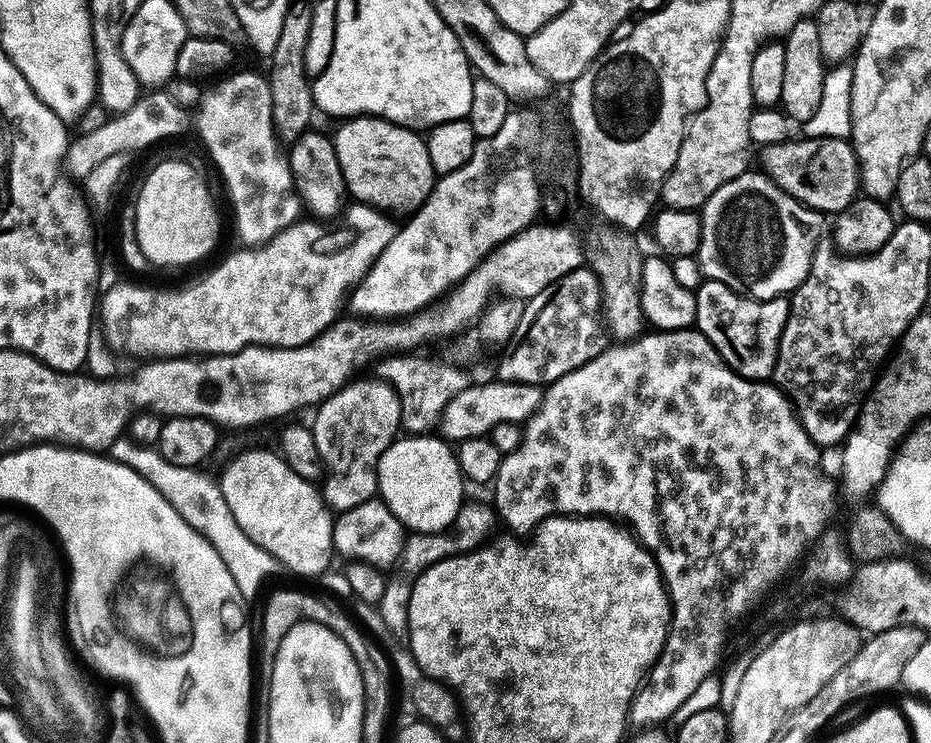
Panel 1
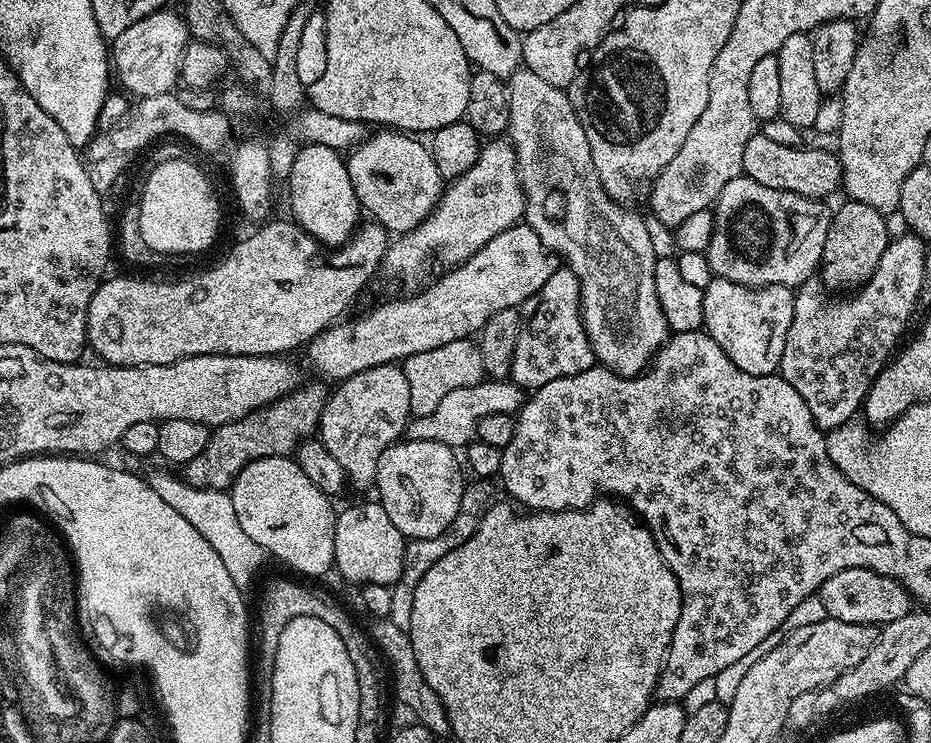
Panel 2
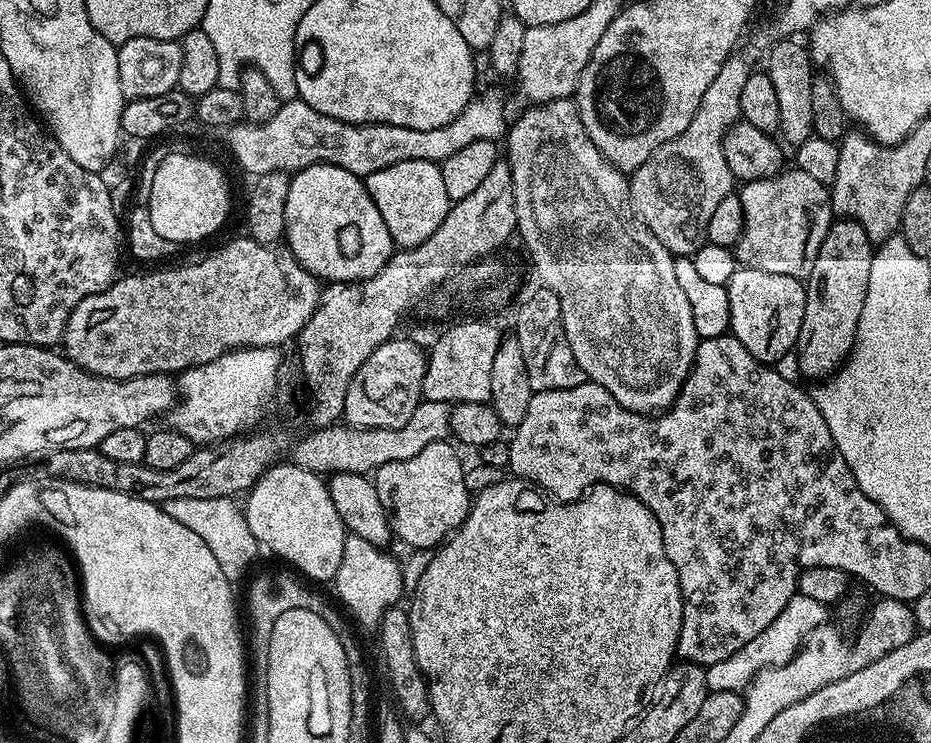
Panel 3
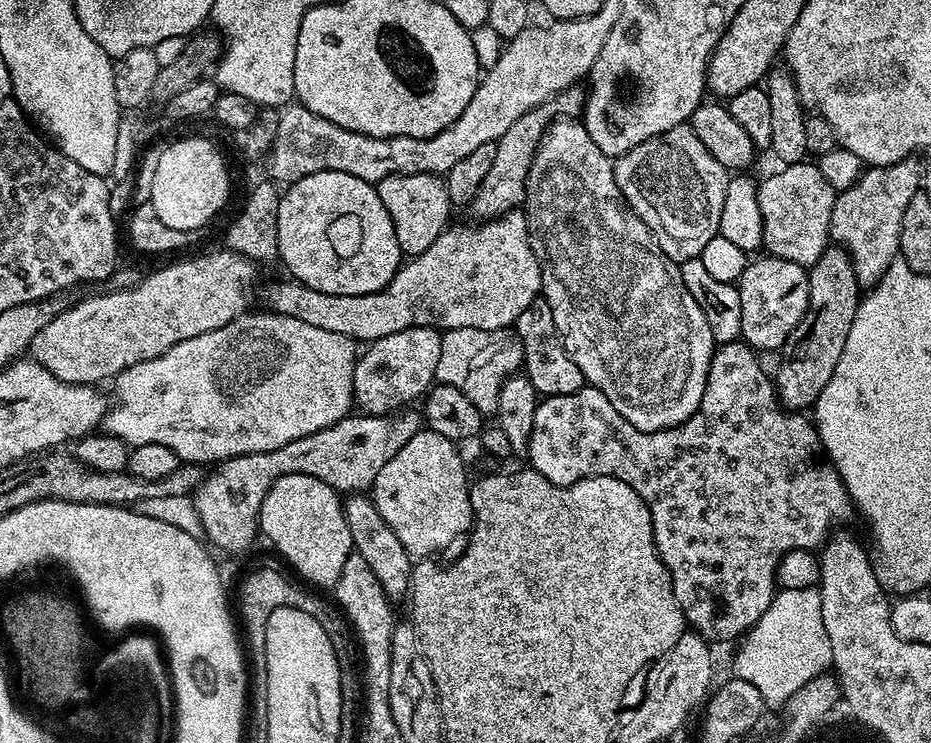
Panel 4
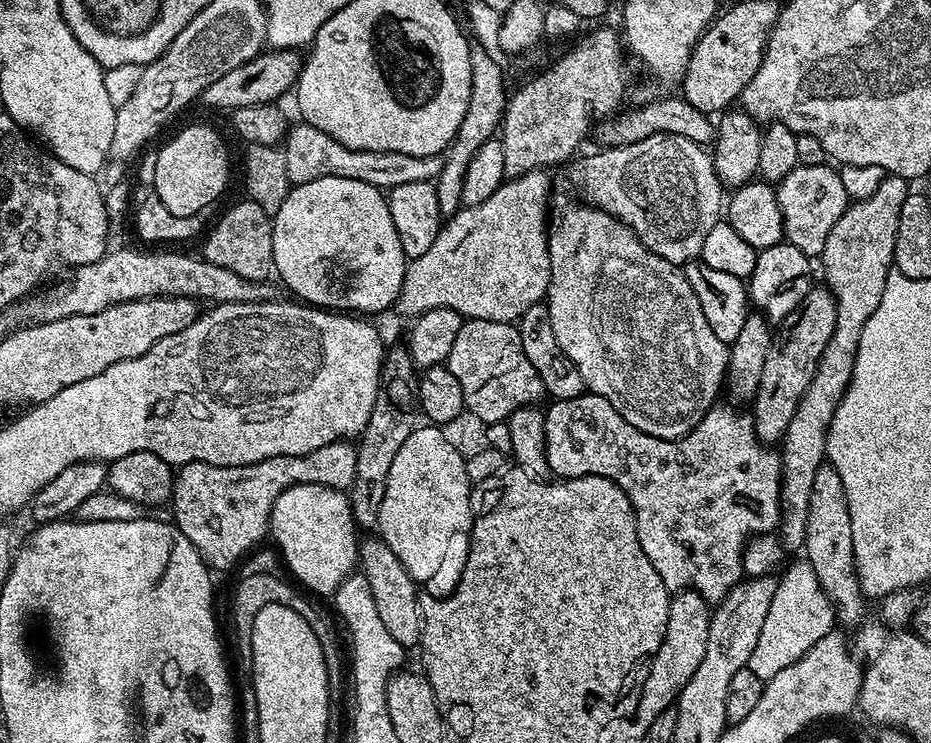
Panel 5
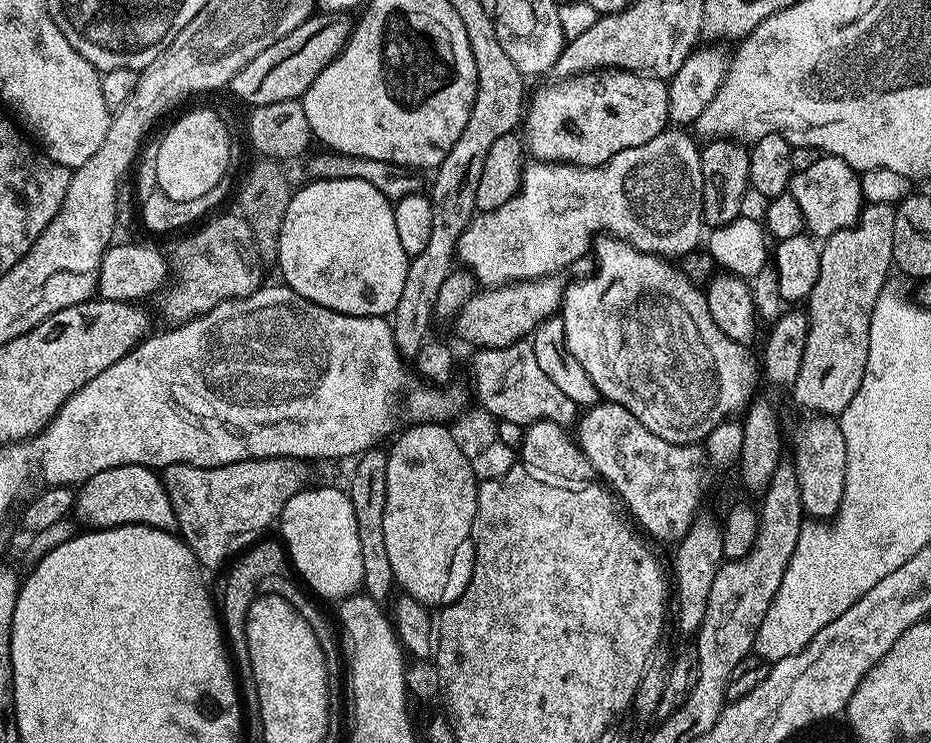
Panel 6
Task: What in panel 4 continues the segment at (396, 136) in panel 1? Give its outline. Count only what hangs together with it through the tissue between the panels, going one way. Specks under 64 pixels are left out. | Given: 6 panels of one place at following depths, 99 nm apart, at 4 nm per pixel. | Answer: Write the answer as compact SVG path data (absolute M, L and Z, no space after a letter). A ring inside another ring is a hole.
M398 174L380 181L375 189L382 198L382 206L386 206L386 214L390 214L390 222L394 222L394 234L405 257L411 258L422 254L422 250L430 250L444 229L449 227L448 215L454 212L454 207L440 176Z

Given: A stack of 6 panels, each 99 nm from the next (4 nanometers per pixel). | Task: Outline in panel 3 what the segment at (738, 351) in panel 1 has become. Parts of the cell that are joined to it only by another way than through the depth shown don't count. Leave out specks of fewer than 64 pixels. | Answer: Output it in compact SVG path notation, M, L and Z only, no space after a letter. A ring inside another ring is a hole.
M743 266L737 267L736 272L730 278L730 282L726 286L728 290L728 298L730 300L730 322L728 323L731 335L738 338L738 342L742 342L742 346L746 346L746 350L750 350L750 354L754 354L754 358L759 360L761 365L772 366L780 360L784 355L791 353L796 346L796 339L800 333L802 326L802 318L806 314L806 284L804 280L798 278L790 278L786 274L770 274L767 270L758 270L757 268L745 268Z

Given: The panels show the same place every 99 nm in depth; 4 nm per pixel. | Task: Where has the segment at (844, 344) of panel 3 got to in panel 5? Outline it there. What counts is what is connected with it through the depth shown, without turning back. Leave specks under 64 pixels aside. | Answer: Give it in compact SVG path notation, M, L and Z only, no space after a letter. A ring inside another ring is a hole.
M816 286L806 294L804 303L788 317L784 328L772 337L772 347L762 365L761 380L755 395L750 400L750 415L754 425L754 435L765 445L772 446L783 437L794 410L802 394L810 386L816 373L816 362L826 350L826 342L834 334L836 321L836 300L827 287Z

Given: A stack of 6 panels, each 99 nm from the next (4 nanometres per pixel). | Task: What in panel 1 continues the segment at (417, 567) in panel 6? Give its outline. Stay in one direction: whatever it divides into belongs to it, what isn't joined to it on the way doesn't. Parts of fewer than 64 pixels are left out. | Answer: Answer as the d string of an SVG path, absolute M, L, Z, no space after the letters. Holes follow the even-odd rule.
M408 434L393 440L376 464L376 487L379 499L383 500L394 518L398 518L409 533L440 532L454 522L460 505L465 503L466 481L456 461L453 445L436 434Z

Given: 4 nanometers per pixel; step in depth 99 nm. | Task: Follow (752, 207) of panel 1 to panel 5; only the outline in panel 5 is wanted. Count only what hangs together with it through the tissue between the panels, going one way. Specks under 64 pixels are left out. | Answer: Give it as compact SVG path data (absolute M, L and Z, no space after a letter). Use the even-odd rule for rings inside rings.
M827 163L818 166L801 164L784 180L779 181L775 189L776 202L780 206L782 232L787 243L798 246L802 254L810 258L819 257L826 246L826 237L834 230L834 222L842 218L842 214L850 203L846 194L846 186L842 186L842 178L835 167L828 168Z

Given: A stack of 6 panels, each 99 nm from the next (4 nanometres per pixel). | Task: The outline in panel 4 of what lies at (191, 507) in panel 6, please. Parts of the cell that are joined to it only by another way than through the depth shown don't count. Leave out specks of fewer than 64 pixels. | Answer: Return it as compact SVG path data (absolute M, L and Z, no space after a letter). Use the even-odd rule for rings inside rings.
M404 410L399 414L389 414L387 416L370 416L367 414L350 414L346 418L342 418L338 422L334 422L334 426L318 430L314 434L310 434L306 438L298 438L298 442L286 442L286 446L278 446L278 450L270 450L269 452L255 452L254 454L246 454L245 456L235 456L229 460L221 460L211 469L212 472L203 477L200 481L199 488L194 493L194 501L196 509L200 515L200 521L204 527L204 536L212 539L218 547L224 552L244 552L252 544L252 539L258 536L258 525L260 523L260 511L262 510L262 502L266 498L266 494L270 490L270 486L274 486L274 482L278 482L278 478L282 478L286 474L310 474L310 478L318 478L318 482L326 482L326 486L330 486L338 494L364 494L371 489L373 482L378 478L378 470L382 470L382 466L386 466L386 462L390 462L390 458L394 458L394 454L398 454L398 450L402 450L402 446L406 446L406 442L410 442L410 438L414 438L416 432L421 431L422 416L419 411L408 412L412 410Z

